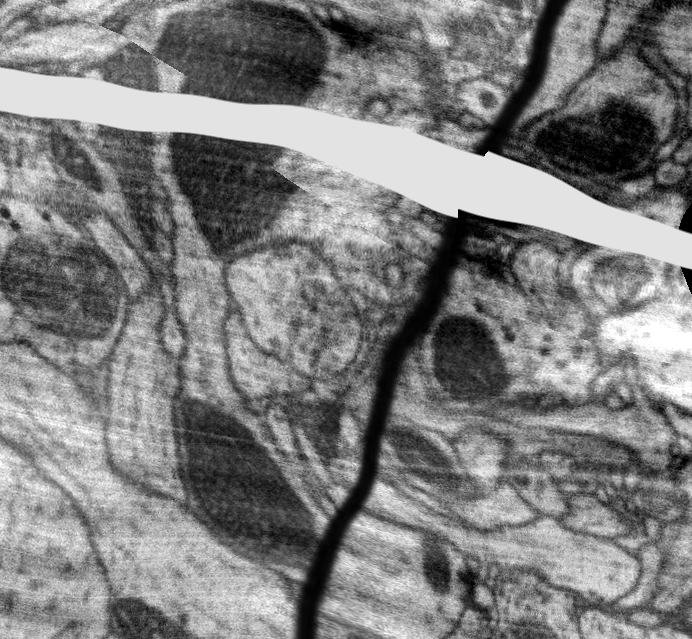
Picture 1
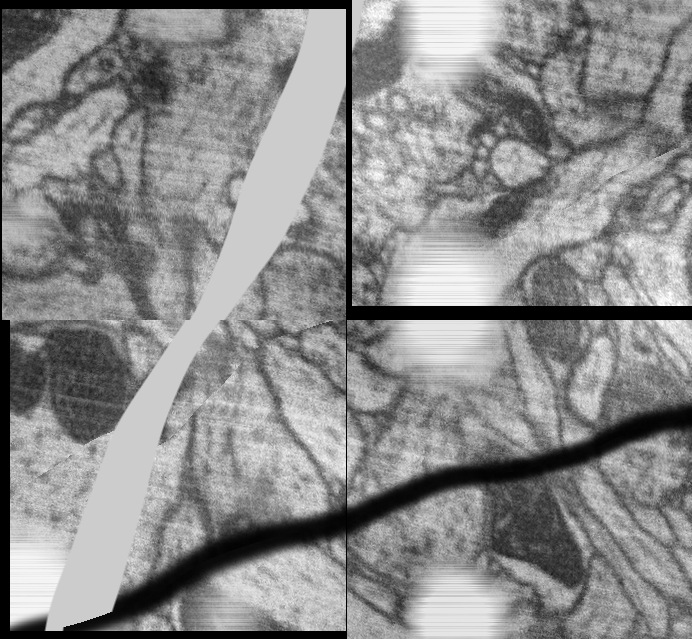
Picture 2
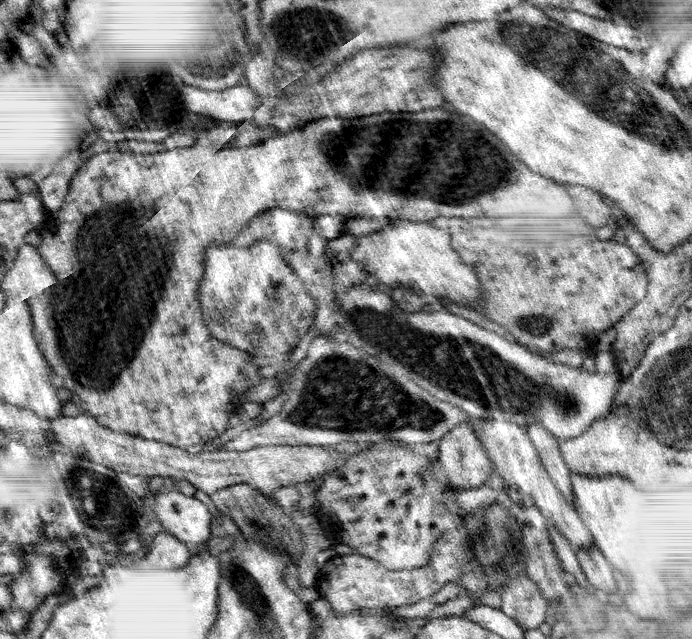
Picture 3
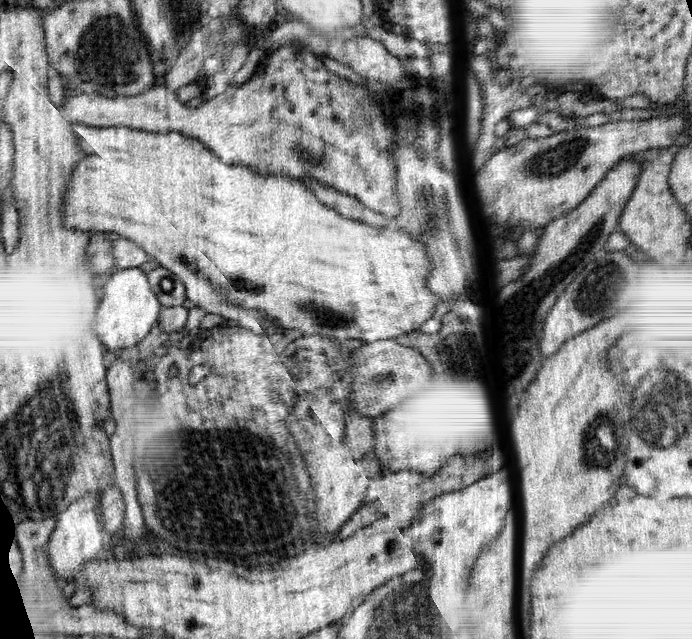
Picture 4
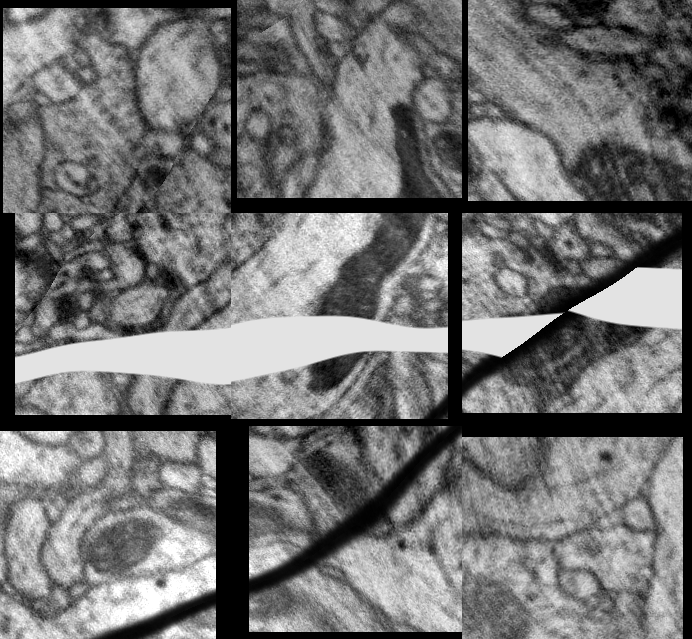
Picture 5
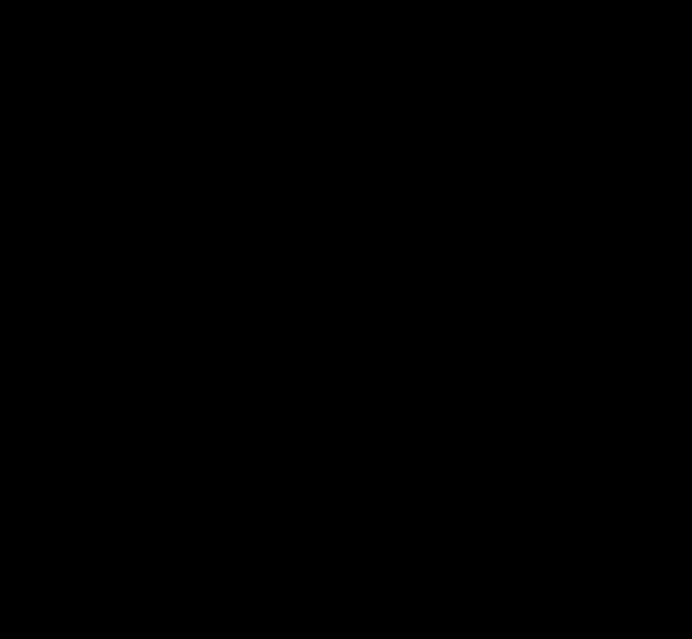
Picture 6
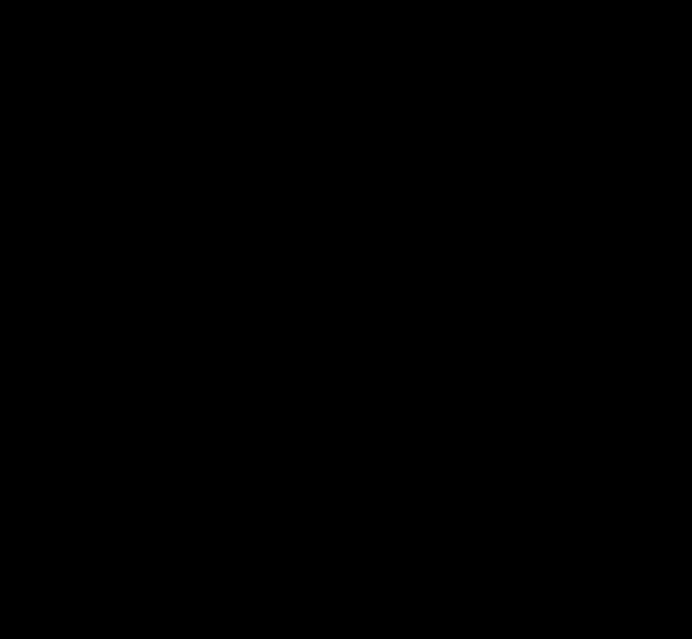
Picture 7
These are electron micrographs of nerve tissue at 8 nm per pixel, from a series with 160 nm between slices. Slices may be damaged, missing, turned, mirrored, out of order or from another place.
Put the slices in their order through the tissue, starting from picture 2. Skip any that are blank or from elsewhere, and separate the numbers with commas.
2, 3, 1, 4, 5

